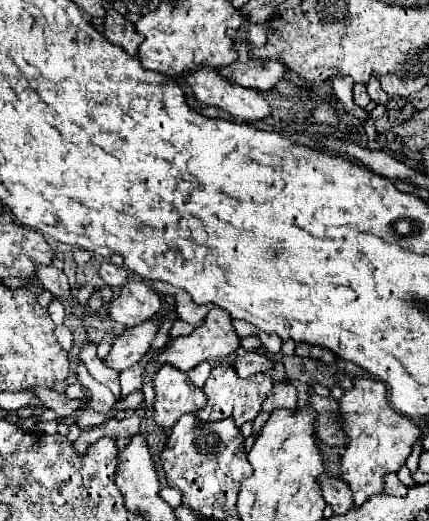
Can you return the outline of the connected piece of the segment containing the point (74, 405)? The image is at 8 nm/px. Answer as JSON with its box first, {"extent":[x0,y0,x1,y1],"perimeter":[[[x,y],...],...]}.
{"extent":[32,387,82,417],"perimeter":[[[36,387],[32,391],[40,399],[40,403],[52,409],[58,417],[70,417],[82,405],[82,401],[70,401],[64,393],[56,393],[54,389],[48,389],[48,387]]]}

